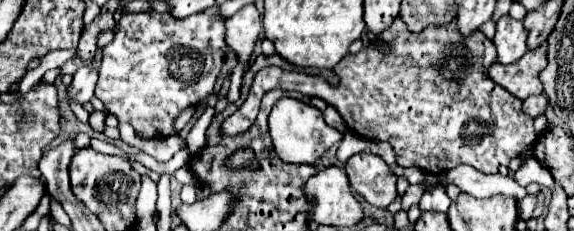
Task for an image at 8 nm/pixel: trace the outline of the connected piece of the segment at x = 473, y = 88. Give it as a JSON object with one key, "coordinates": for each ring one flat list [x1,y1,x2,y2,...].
{"coordinates":[[396,18,390,30,378,38,390,42,392,52,384,54,376,46,368,46,354,56,347,54,334,66,340,78,336,88,322,76,286,72,276,66,262,68,252,82,244,106,222,124,224,134,244,134,244,126,256,120,260,98,268,90,282,88,326,100,358,136,390,142,400,166,416,166,428,174,440,174,460,164,470,164,484,174,496,174,500,166,508,166,512,158,536,140,534,120,524,114,522,100,512,98,512,94,500,90,488,78,488,68,496,62,496,48,482,32,472,34,468,42,460,42,456,20,442,28,430,26,426,36,426,30,420,34,408,32,402,18]]}

